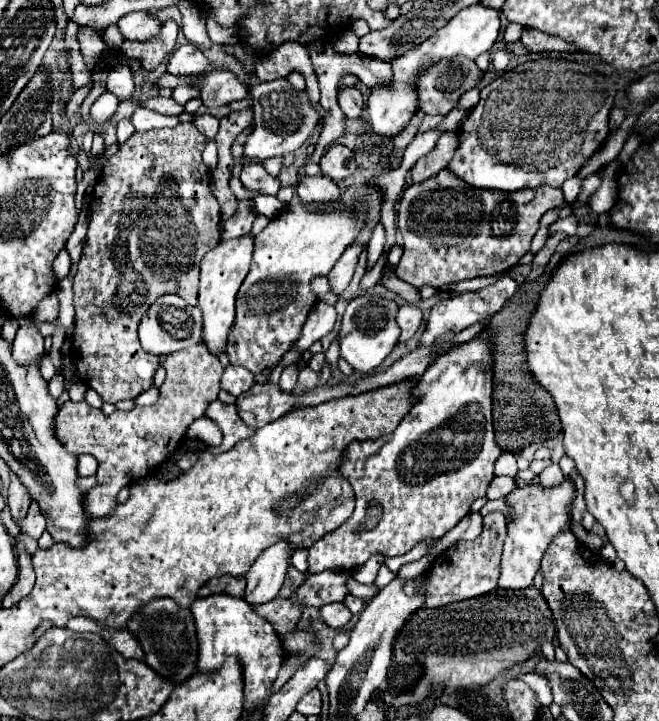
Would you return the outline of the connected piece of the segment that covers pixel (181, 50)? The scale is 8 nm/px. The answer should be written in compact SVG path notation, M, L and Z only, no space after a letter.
M192 43L180 45L168 57L168 63L166 63L166 71L170 75L196 75L196 73L204 71L206 67L210 67L210 65L206 63L204 53Z

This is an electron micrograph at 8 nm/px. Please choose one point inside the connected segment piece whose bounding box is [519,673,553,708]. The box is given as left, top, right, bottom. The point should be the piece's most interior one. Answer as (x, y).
(539, 684)

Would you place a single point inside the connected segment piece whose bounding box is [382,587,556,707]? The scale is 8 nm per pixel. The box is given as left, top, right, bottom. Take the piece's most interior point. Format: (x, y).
(468, 643)

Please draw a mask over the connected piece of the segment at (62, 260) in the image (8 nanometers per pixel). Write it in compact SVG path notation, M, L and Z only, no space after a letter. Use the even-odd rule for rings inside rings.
M62 249L60 253L58 253L58 257L56 257L56 261L54 261L54 265L52 265L52 269L54 269L54 277L56 277L56 283L60 283L66 275L68 275L68 271L70 271L70 257L68 257L68 251L66 249Z

